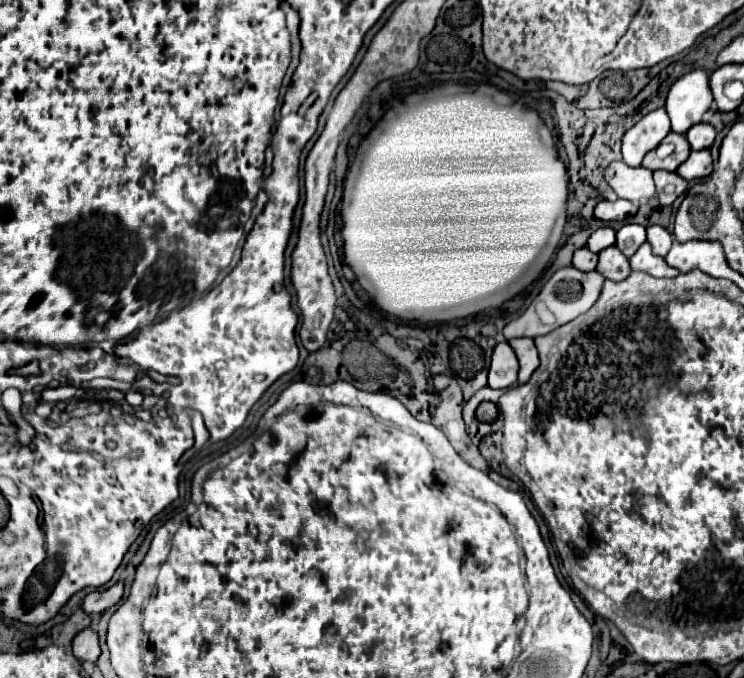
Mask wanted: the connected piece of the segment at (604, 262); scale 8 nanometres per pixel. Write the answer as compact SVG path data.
M612 245L612 247L606 247L600 251L600 261L598 261L596 271L602 273L606 279L622 281L630 275L632 269L630 269L628 257L624 253L620 253L620 249L616 245Z

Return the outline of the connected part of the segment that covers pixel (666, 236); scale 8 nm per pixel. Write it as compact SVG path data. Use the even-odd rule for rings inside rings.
M660 225L646 227L646 233L648 233L648 243L652 245L652 253L664 257L672 245L672 235Z

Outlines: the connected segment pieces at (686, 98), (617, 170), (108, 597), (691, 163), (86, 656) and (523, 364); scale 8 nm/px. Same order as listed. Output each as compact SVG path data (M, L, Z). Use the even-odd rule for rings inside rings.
M692 69L684 73L672 87L666 99L666 111L672 121L672 131L686 133L712 105L708 69Z
M612 161L606 167L604 177L620 199L646 203L648 199L652 199L656 195L652 171L644 169L642 165L630 167L624 161Z
M120 579L114 587L110 587L106 591L92 591L92 593L88 593L86 599L84 599L84 611L88 615L106 611L108 607L112 607L112 605L116 605L120 601L122 591L124 591L124 579Z
M708 149L692 151L688 155L688 159L676 169L676 173L680 177L684 177L686 181L708 177L712 173L712 157L710 157L710 151Z
M92 627L82 629L72 641L72 649L74 649L74 657L78 657L80 661L96 661L100 657L98 633Z
M512 339L508 341L510 347L514 349L518 361L520 361L520 375L518 375L518 383L526 383L532 373L538 369L538 351L532 339Z

